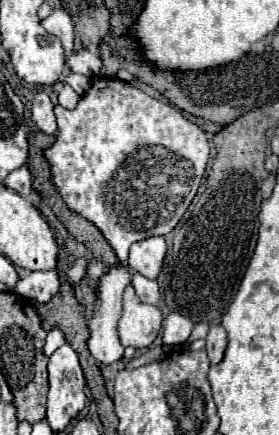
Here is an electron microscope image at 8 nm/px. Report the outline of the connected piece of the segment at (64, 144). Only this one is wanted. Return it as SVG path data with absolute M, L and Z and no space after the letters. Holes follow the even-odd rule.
M109 77L91 79L91 89L79 99L77 107L73 111L61 113L61 131L65 139L57 139L55 145L45 151L53 171L53 185L59 189L69 209L95 223L119 259L117 265L109 267L107 275L101 277L99 297L93 303L93 317L89 321L89 351L97 363L109 365L123 357L123 345L117 337L117 321L121 317L123 289L131 283L131 271L127 265L129 247L135 241L153 235L167 235L179 223L203 179L209 159L209 139L205 131L183 117L177 107L153 99L121 79ZM127 157L131 157L131 165L123 165Z

